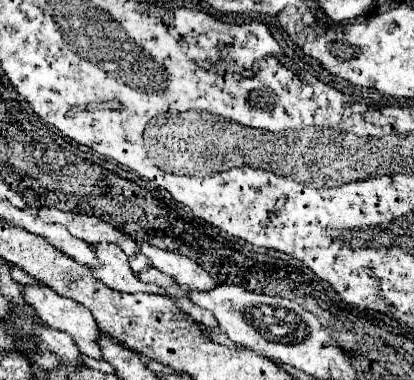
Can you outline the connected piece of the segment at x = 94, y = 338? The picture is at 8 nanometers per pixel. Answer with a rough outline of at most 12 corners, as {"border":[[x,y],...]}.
{"border":[[23,286],[47,326],[73,336],[83,354],[103,358],[101,330],[85,306],[51,288]]}

